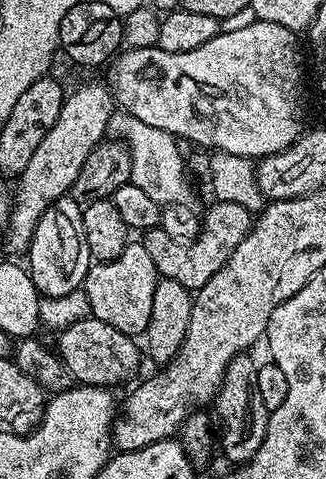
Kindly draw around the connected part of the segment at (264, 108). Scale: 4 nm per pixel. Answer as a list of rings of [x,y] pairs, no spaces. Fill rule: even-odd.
[[[258,20],[246,28],[238,28],[238,32],[216,34],[214,40],[206,40],[202,48],[193,48],[190,52],[166,52],[157,45],[125,49],[111,63],[112,71],[106,82],[115,105],[130,117],[165,129],[176,138],[189,138],[200,148],[212,146],[213,151],[259,160],[282,152],[306,130],[304,94],[300,91],[302,46],[296,43],[296,38],[297,35],[282,28],[282,24]]]

